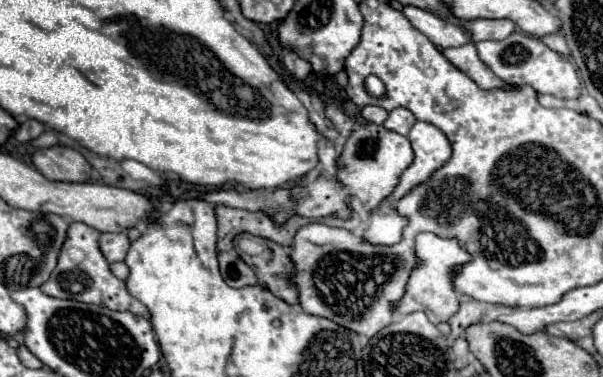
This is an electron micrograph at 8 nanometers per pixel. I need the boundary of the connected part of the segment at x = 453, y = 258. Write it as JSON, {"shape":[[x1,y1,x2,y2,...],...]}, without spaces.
{"shape":[[428,231,416,235,414,253,420,263,416,263,416,267,412,269,410,279,406,283,406,293,398,303,394,303,394,311,398,311,398,313,424,311,432,323,444,323,460,307,460,299,458,299,460,295,452,287,454,275,462,265,472,261,472,255,456,239,440,239,438,235,428,233]]}

